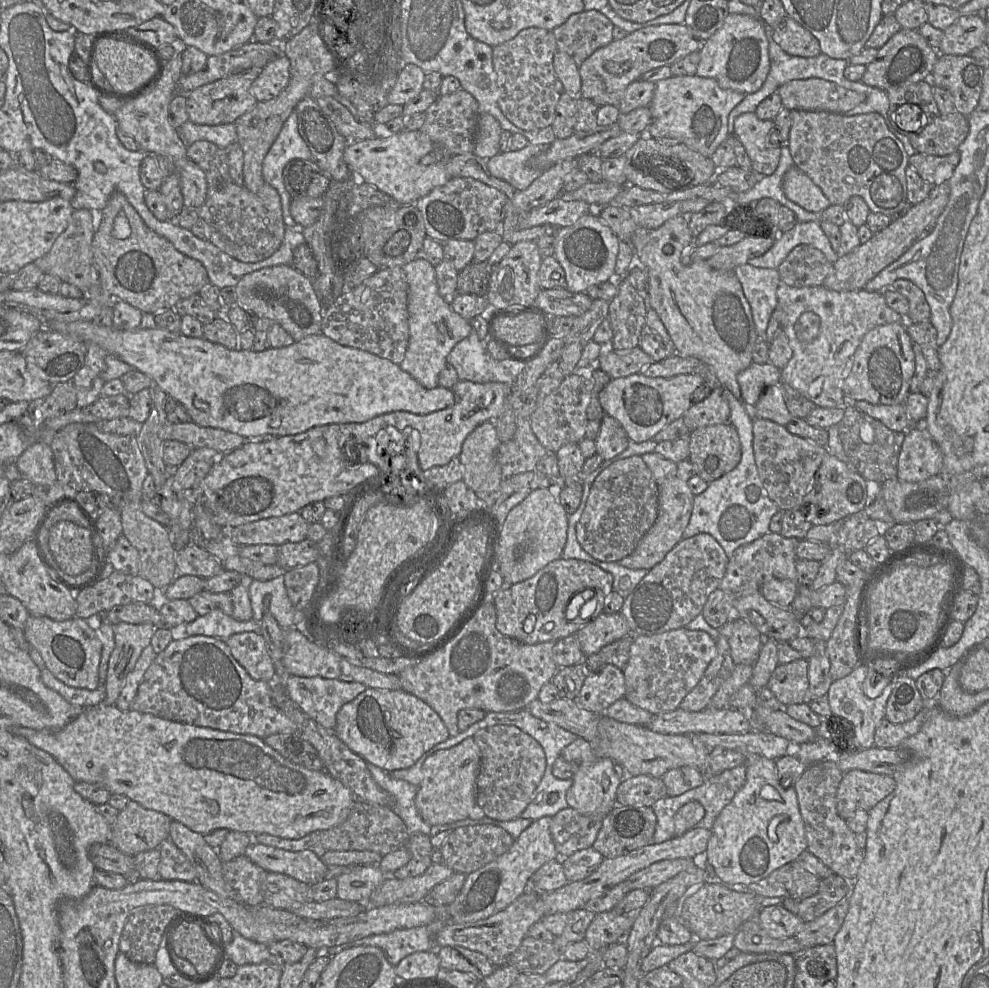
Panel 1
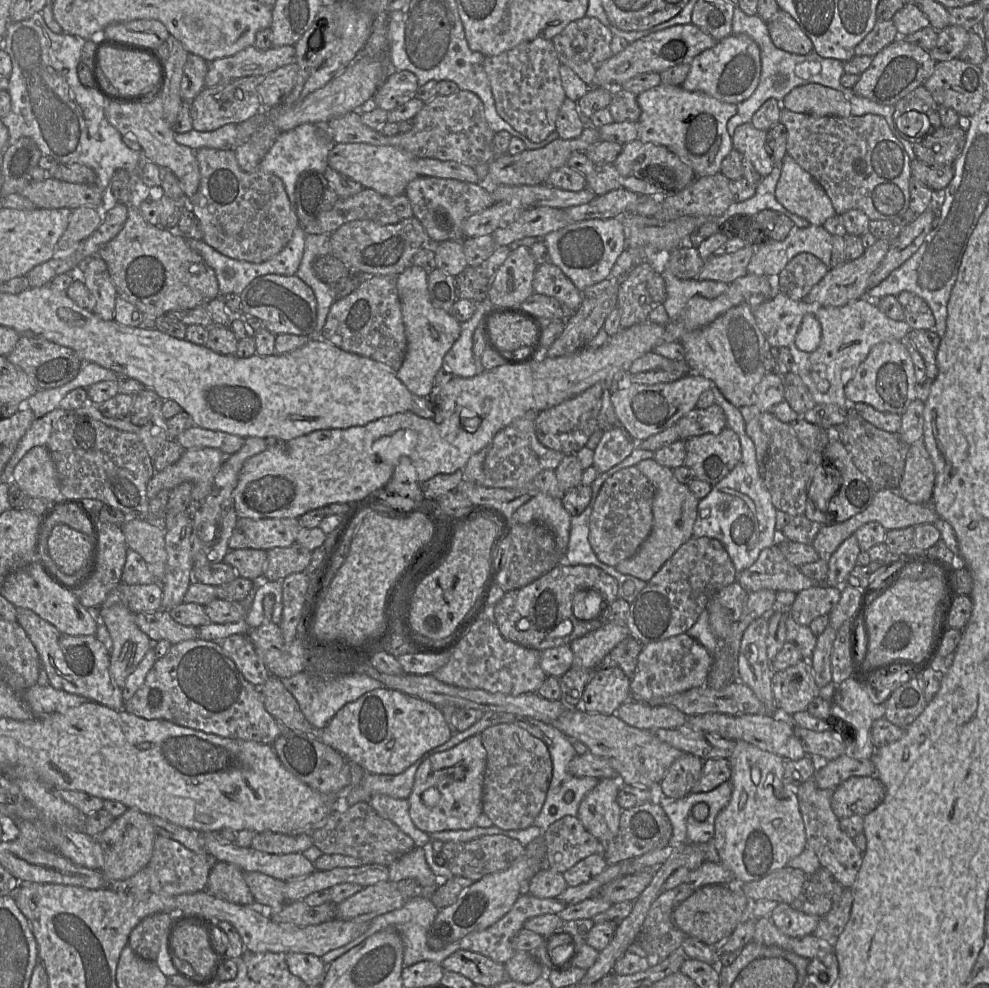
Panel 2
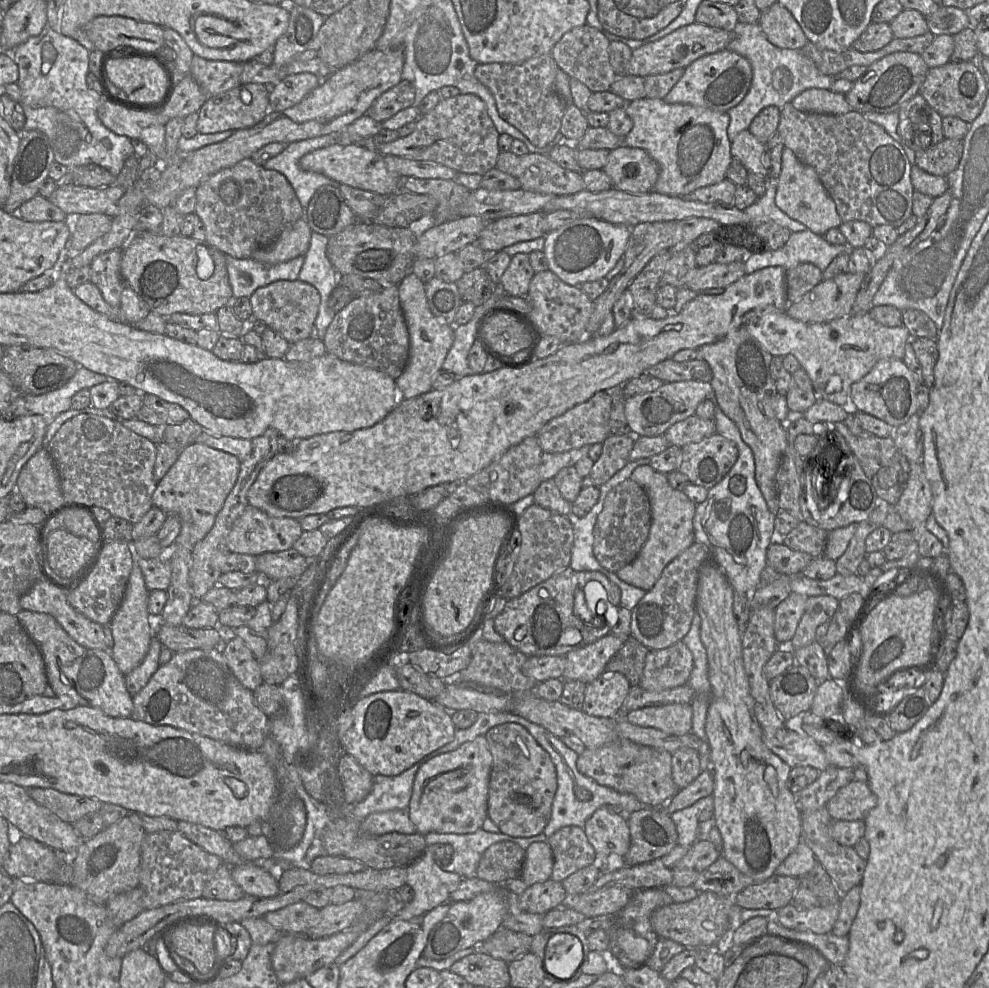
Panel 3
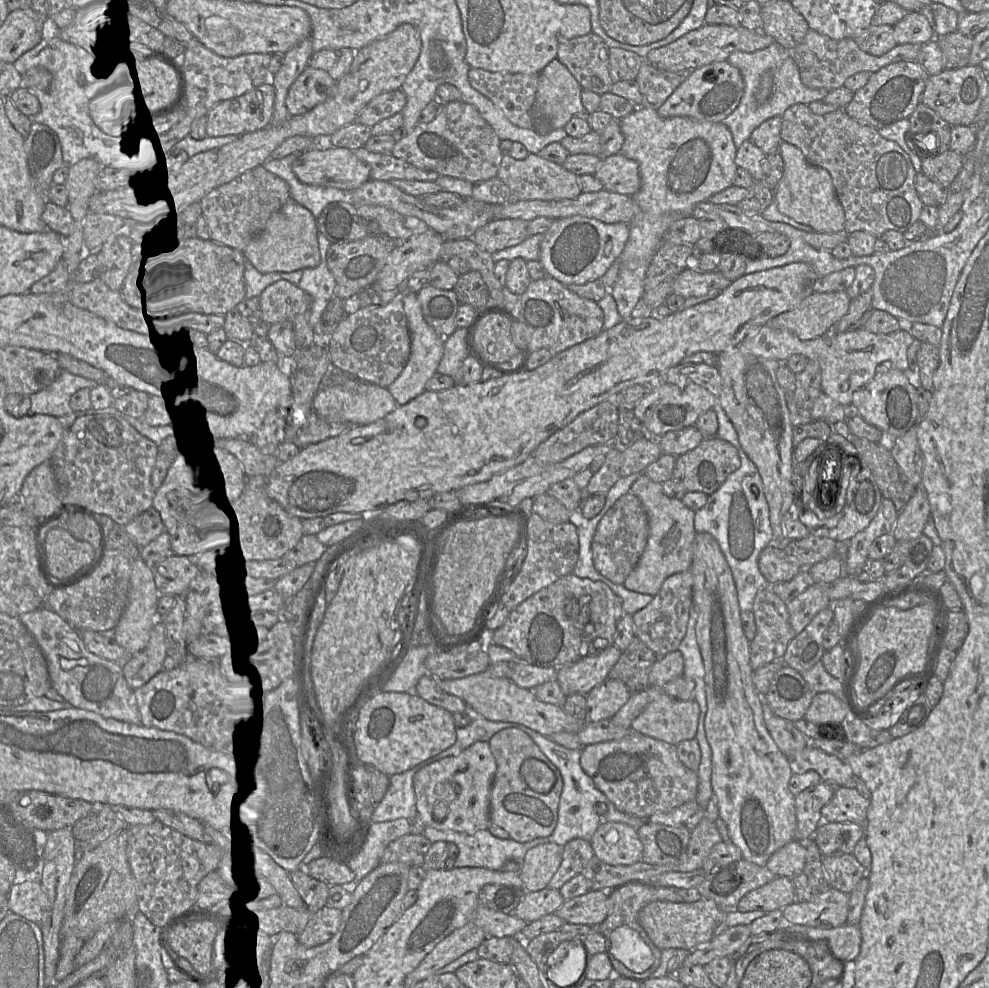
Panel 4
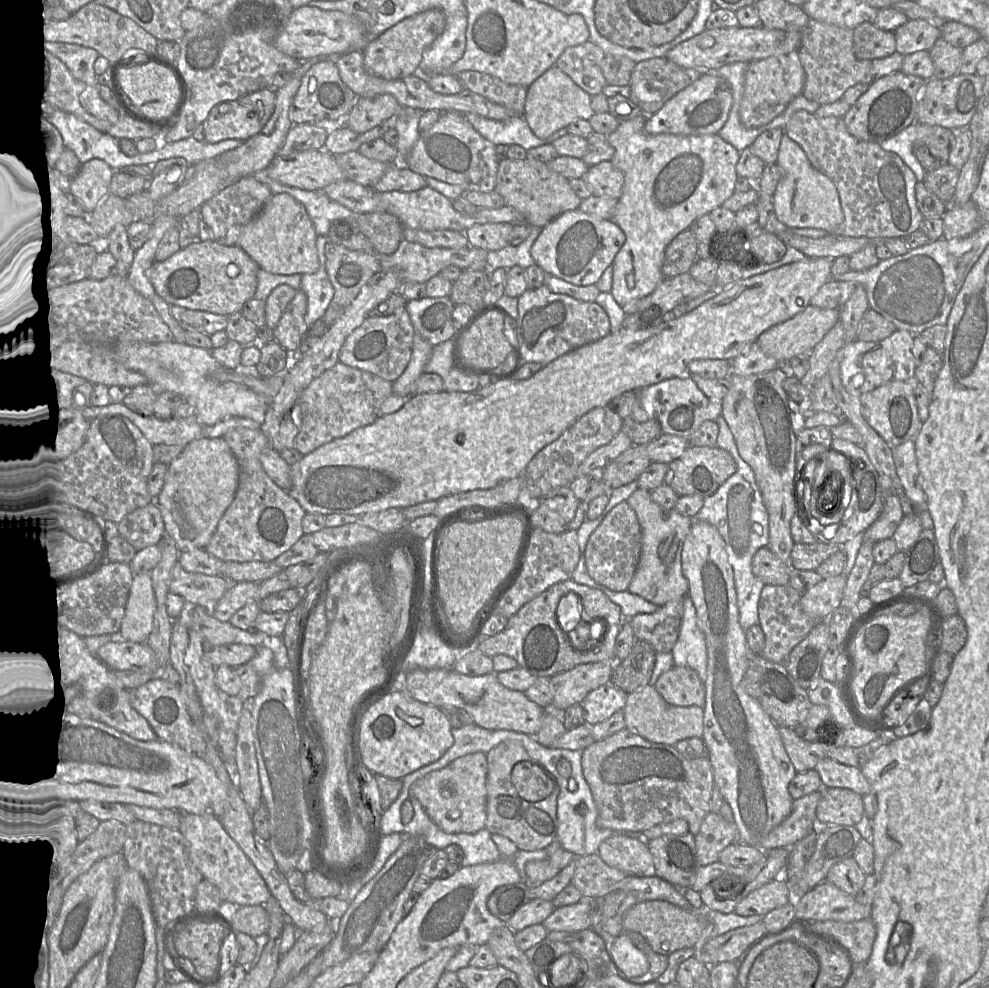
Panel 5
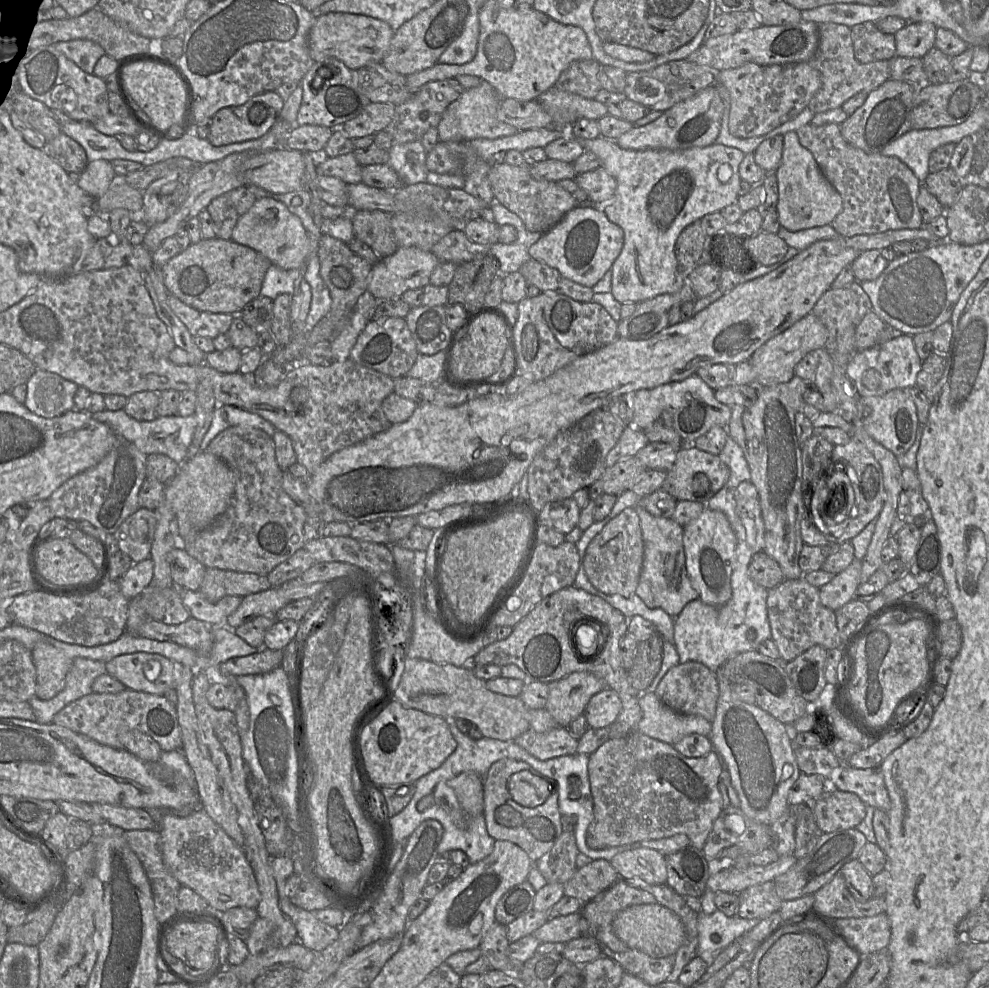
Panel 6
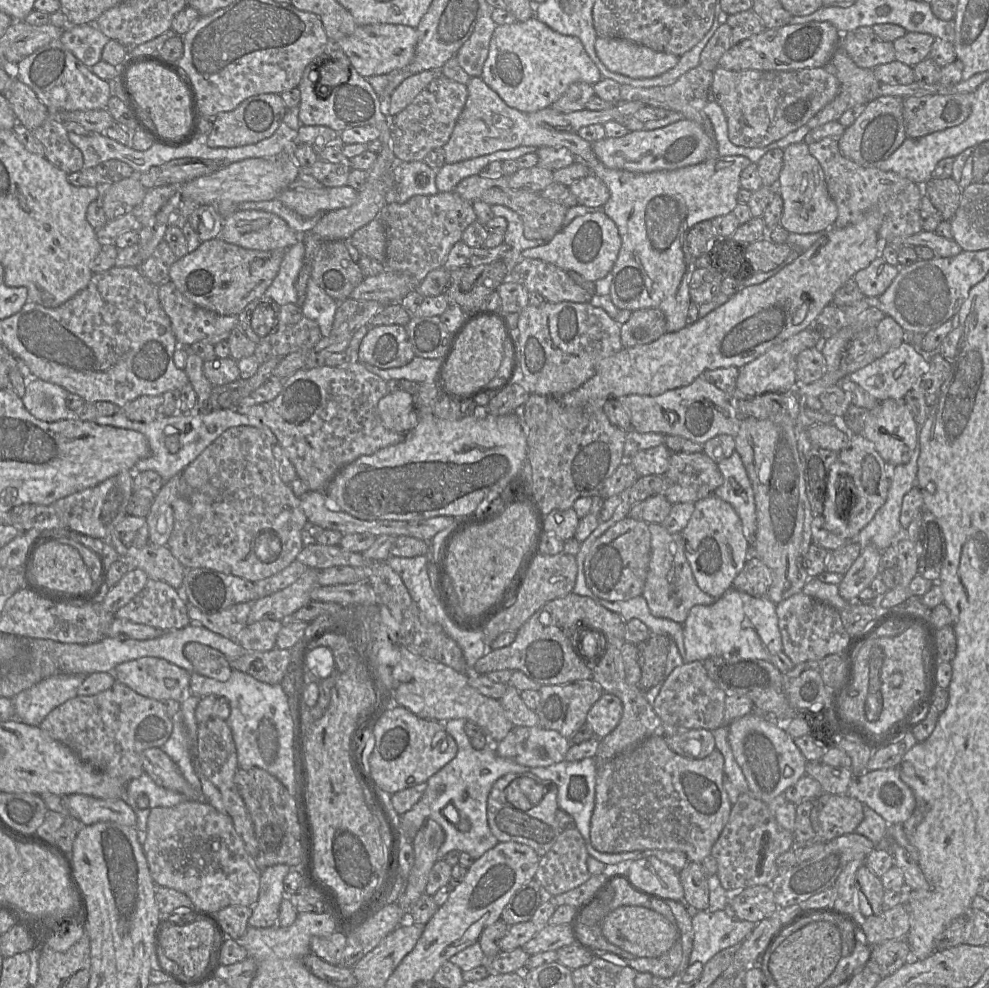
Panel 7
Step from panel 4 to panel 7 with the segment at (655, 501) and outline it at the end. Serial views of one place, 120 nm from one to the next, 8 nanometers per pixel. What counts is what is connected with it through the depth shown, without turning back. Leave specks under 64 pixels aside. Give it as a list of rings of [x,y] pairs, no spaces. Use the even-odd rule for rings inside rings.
[[[648,523],[648,528],[651,534],[651,550],[642,596],[652,615],[683,624],[693,606],[711,605],[716,599],[698,587],[684,554],[681,533],[670,533],[658,523]]]

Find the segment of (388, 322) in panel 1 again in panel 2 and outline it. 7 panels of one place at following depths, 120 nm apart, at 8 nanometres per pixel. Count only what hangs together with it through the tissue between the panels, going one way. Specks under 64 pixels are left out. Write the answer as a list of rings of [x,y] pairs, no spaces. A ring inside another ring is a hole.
[[[395,275],[367,276],[360,286],[330,307],[322,338],[340,349],[371,358],[397,372],[406,355],[407,339]]]

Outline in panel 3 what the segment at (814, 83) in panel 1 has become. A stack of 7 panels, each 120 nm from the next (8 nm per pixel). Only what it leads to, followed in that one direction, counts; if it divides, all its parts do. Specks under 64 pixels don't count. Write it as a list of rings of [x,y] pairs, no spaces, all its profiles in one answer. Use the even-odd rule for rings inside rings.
[[[807,89],[797,95],[790,103],[801,112],[846,114],[852,110],[845,95],[828,89]]]

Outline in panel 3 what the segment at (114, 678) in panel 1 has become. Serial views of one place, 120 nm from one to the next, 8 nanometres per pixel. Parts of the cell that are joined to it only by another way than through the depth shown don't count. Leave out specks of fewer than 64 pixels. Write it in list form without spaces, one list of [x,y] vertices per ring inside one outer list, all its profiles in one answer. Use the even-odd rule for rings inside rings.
[[[134,562],[127,589],[120,607],[109,623],[114,645],[110,653],[123,675],[129,674],[146,657],[152,639],[152,623],[149,624],[148,598],[149,591],[145,585],[141,568]]]

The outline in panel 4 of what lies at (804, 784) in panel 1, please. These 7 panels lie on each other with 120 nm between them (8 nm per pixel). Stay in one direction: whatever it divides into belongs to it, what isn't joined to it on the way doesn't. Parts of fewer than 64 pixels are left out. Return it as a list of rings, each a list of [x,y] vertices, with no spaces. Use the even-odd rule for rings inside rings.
[[[851,853],[823,856],[822,864],[830,886],[846,894],[867,874],[867,869]]]

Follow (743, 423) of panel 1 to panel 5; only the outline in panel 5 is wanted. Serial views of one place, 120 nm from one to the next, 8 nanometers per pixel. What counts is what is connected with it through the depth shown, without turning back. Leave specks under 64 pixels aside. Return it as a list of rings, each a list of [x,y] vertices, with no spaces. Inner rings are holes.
[[[720,415],[715,421],[719,426],[717,446],[732,455],[737,464],[737,471],[713,495],[705,498],[704,505],[695,520],[706,521],[714,525],[725,542],[728,561],[734,572],[739,622],[746,631],[749,627],[759,624],[758,603],[765,584],[753,574],[752,559],[759,548],[768,546],[768,512],[756,483],[754,471],[740,456],[727,421],[725,421],[723,415]]]

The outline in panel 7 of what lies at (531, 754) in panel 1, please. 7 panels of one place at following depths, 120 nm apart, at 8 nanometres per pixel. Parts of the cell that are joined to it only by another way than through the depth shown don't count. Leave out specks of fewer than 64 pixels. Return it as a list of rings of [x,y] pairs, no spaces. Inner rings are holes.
[[[508,773],[497,779],[493,784],[487,801],[488,825],[499,842],[510,841],[528,845],[542,857],[556,843],[562,832],[556,821],[556,812],[559,809],[557,801],[558,788],[554,783],[546,785],[547,792],[536,806],[526,811],[520,810],[507,801],[506,788],[521,775],[522,773]]]

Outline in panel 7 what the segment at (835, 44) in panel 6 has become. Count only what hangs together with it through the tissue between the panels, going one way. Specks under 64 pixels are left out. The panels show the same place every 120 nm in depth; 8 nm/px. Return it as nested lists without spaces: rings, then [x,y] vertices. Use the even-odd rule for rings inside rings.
[[[840,44],[824,68],[838,79],[839,91],[830,103],[807,122],[809,130],[839,120],[848,109],[866,105],[876,98],[876,90],[881,84],[873,69],[857,66]]]

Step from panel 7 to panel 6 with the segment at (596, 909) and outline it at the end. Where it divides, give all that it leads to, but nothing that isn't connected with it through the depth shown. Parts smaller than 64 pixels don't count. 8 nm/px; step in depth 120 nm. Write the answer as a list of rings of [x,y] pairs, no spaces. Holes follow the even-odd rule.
[[[619,878],[610,888],[608,888],[601,895],[599,895],[598,897],[594,898],[593,900],[587,903],[583,903],[581,915],[586,919],[588,923],[588,935],[581,935],[581,936],[591,937],[595,939],[597,943],[604,943],[608,948],[610,948],[614,952],[625,952],[628,950],[629,947],[614,934],[612,929],[612,922],[615,916],[620,911],[633,905],[655,904],[655,903],[657,903],[657,901],[652,894],[641,888],[630,886],[626,880]]]

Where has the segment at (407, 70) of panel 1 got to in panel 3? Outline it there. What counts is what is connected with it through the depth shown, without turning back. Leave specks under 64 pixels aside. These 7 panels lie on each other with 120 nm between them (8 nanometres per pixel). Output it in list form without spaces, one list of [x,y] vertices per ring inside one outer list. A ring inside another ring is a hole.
[[[402,79],[397,85],[382,93],[366,114],[378,122],[383,122],[400,110],[413,106],[414,99],[414,86]]]

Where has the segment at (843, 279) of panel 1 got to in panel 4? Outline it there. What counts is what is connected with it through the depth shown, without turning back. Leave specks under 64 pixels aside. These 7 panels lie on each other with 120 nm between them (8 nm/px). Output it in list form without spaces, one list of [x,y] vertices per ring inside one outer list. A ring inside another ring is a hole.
[[[811,285],[810,291],[802,300],[802,302],[795,309],[784,312],[771,320],[769,320],[766,324],[774,329],[779,330],[788,330],[794,333],[801,340],[811,340],[820,336],[825,335],[829,331],[831,331],[834,326],[844,317],[851,303],[851,298],[848,295],[847,291],[838,291],[838,292],[830,292],[830,293],[816,293],[812,292]]]

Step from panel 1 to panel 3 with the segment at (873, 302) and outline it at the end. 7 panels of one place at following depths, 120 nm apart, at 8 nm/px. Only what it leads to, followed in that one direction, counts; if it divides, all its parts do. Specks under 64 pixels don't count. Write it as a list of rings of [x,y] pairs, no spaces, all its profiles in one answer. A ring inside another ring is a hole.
[[[780,310],[767,313],[758,319],[752,319],[745,327],[748,333],[772,356],[794,355],[798,359],[801,368],[809,375],[818,399],[831,401],[842,407],[850,407],[851,385],[868,374],[877,362],[889,358],[903,360],[905,345],[911,338],[908,329],[904,325],[885,327],[873,320],[869,313],[851,313],[824,323],[805,323],[789,317],[786,310]]]

